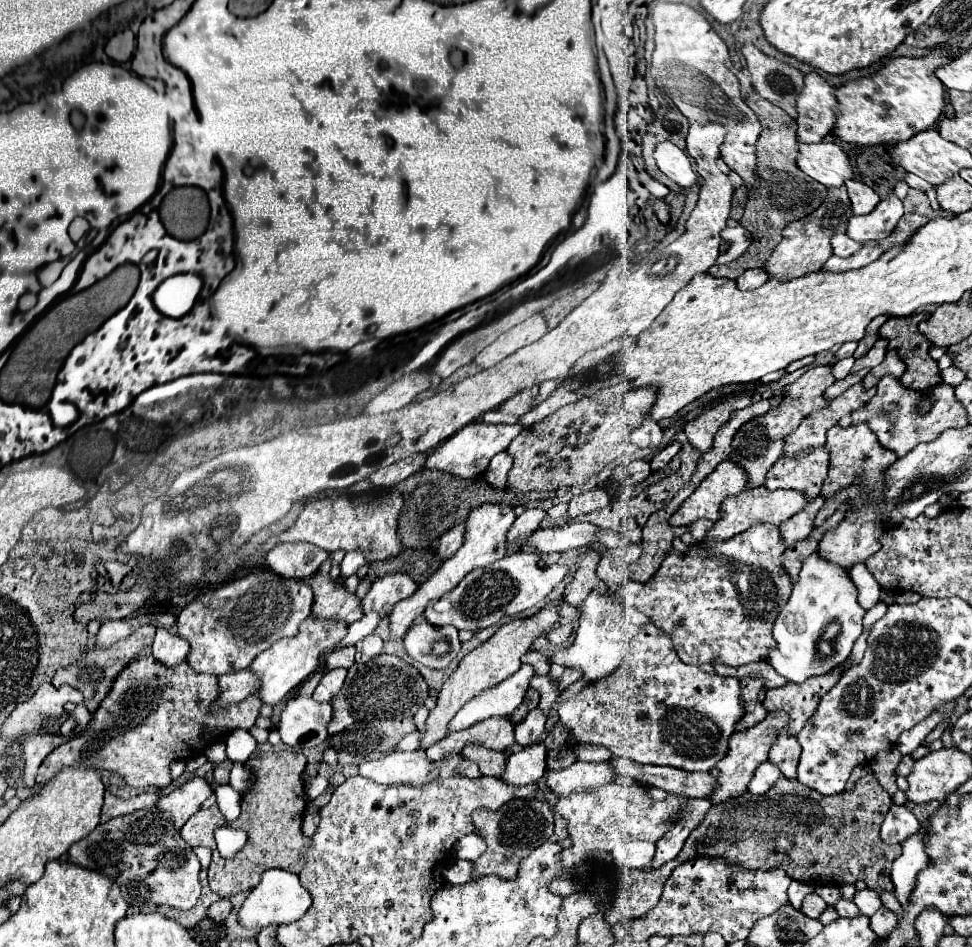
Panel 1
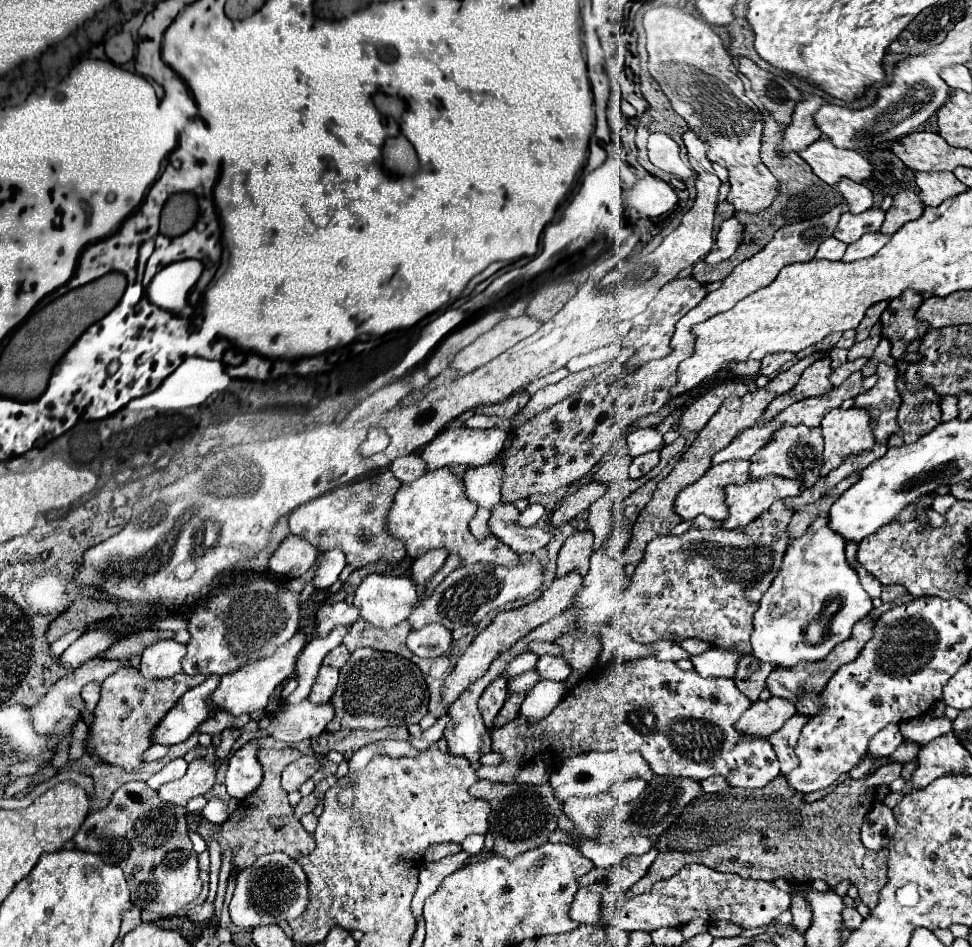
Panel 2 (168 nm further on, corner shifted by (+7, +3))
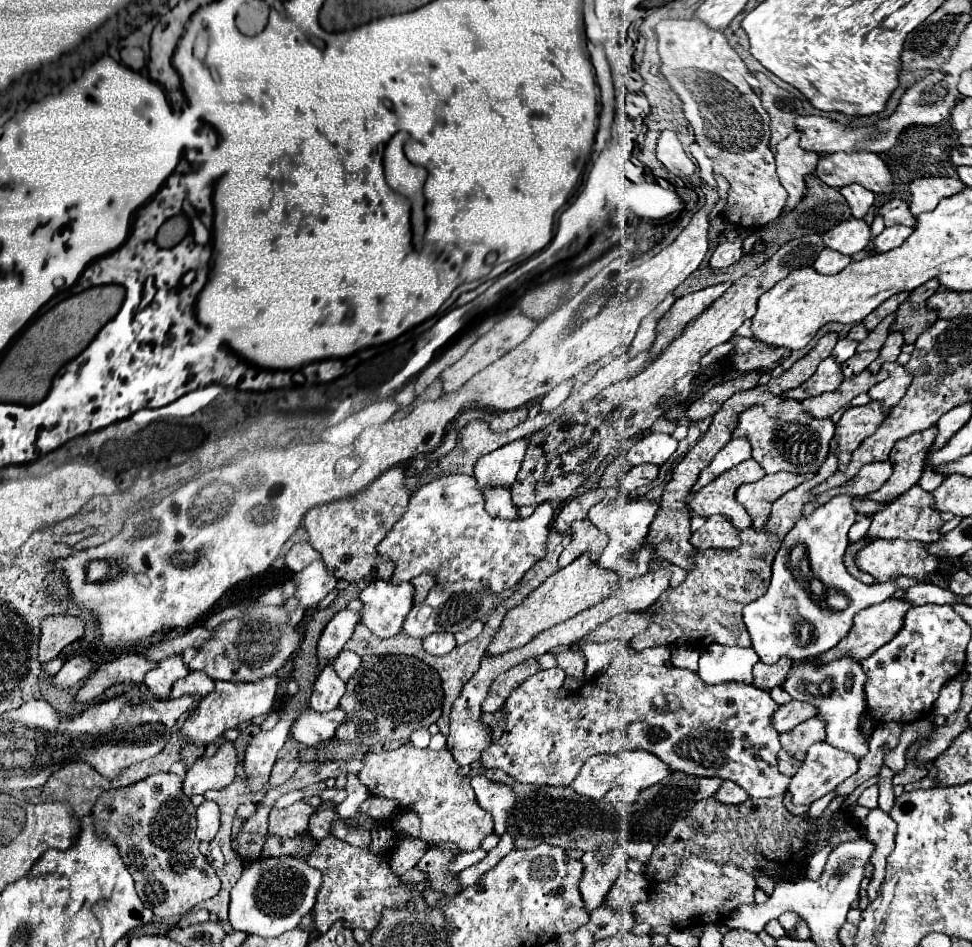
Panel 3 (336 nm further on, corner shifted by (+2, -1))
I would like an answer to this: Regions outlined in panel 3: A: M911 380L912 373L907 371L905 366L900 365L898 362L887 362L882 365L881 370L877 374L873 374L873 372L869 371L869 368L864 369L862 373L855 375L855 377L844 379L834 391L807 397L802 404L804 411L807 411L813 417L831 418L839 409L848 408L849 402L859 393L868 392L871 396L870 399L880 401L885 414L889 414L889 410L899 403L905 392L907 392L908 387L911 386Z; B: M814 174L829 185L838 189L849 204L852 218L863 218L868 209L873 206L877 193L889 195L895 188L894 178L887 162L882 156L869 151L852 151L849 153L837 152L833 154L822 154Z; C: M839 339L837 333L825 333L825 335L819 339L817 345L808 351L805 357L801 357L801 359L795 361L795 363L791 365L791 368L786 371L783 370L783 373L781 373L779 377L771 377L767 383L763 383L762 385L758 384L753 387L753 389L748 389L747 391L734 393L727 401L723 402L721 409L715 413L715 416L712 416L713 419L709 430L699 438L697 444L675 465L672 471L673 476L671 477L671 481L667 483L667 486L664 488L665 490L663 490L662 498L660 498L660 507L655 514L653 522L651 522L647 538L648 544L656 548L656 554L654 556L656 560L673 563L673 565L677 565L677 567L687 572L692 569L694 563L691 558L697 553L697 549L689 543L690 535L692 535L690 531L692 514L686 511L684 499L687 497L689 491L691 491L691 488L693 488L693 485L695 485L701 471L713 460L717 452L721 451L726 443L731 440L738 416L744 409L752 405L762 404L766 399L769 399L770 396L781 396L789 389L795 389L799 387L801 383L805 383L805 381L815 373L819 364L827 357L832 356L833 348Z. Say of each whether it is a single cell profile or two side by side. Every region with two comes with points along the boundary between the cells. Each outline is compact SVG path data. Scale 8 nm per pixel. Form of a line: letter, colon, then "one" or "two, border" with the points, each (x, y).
A: two, border (882, 368), (887, 371), (887, 374), (867, 391)
B: two, border (838, 189), (847, 184), (858, 183), (875, 194)
C: one

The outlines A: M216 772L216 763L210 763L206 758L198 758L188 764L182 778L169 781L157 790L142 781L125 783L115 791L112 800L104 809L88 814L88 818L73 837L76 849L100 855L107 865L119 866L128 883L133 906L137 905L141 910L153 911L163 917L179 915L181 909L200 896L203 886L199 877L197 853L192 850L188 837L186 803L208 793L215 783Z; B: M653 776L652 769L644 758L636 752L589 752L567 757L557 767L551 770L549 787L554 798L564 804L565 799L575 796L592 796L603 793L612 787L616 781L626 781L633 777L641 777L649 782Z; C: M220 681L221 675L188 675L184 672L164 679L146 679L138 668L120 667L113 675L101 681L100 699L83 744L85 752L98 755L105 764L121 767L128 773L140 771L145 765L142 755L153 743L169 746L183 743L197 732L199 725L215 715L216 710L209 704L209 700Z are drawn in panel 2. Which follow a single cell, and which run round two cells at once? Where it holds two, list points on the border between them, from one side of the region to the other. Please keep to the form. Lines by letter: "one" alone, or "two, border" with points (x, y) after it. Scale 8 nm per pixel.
A: two, border (157, 790), (157, 795), (162, 800), (185, 807)
B: one
C: two, border (205, 676), (161, 720), (151, 736), (153, 742)

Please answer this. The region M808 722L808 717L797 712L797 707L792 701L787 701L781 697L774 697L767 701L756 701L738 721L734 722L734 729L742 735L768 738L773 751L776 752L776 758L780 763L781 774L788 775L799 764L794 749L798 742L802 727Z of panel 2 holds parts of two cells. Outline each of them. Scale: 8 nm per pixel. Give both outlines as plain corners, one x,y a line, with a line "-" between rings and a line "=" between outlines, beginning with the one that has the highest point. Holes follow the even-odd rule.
774,697
767,701
756,701
738,721
734,729
742,735
767,738
780,730
785,721
796,715
797,707
792,701
=
797,712
796,715
785,721
780,730
767,737
773,751
776,752
781,774
785,776
799,764
799,759
796,758
794,749
801,729
806,722
808,722
808,717

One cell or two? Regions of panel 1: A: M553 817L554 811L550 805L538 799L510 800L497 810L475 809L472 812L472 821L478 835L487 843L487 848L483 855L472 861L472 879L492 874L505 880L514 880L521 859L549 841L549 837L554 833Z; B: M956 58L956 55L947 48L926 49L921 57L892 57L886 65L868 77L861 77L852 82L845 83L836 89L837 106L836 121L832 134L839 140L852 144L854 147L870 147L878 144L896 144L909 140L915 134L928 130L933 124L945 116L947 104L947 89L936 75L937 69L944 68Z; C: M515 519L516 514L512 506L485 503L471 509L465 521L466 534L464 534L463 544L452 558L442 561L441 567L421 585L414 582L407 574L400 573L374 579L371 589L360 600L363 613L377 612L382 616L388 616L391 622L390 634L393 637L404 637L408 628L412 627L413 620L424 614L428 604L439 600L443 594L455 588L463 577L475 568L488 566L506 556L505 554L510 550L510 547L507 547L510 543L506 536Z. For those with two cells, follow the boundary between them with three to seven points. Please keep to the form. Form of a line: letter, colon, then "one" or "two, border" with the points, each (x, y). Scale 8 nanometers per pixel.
A: one
B: one
C: two, border (418, 585), (408, 597), (401, 599), (392, 608), (388, 616)

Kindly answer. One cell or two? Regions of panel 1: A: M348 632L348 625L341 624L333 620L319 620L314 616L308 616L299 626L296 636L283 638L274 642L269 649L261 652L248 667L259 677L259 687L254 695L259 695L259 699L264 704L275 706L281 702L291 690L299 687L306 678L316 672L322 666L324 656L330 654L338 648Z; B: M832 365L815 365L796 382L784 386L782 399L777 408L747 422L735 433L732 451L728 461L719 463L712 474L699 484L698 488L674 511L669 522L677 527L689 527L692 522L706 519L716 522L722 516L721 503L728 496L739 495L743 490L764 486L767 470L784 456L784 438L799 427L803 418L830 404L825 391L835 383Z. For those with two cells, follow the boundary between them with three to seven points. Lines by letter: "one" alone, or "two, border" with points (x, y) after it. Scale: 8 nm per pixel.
A: one
B: two, border (729, 460), (733, 461), (743, 470), (749, 485)

